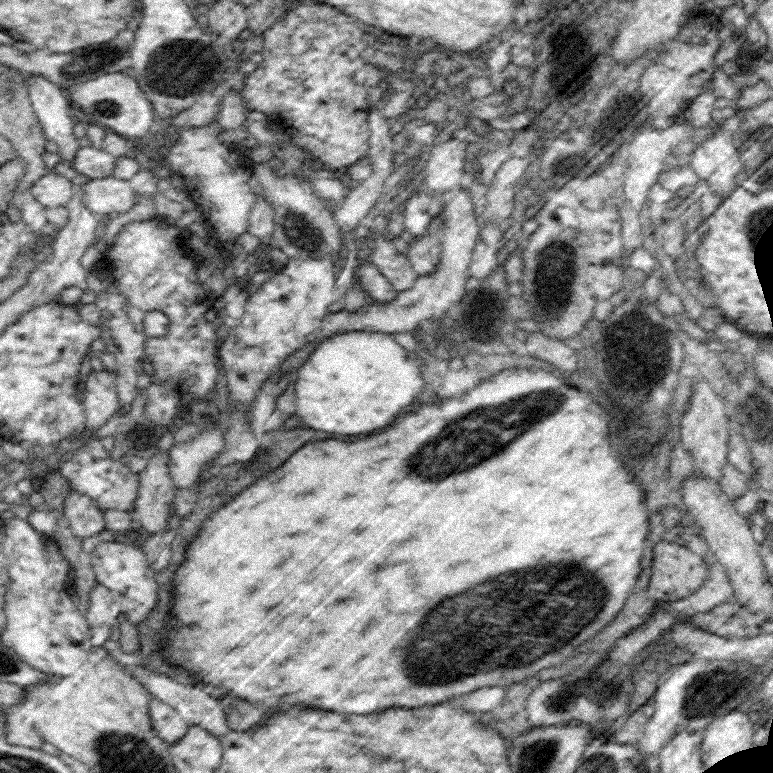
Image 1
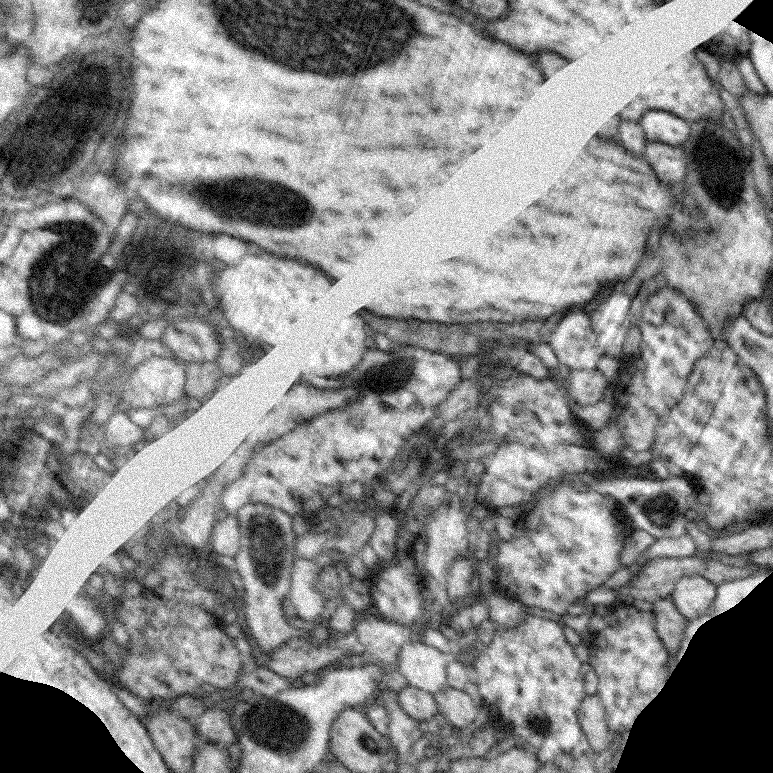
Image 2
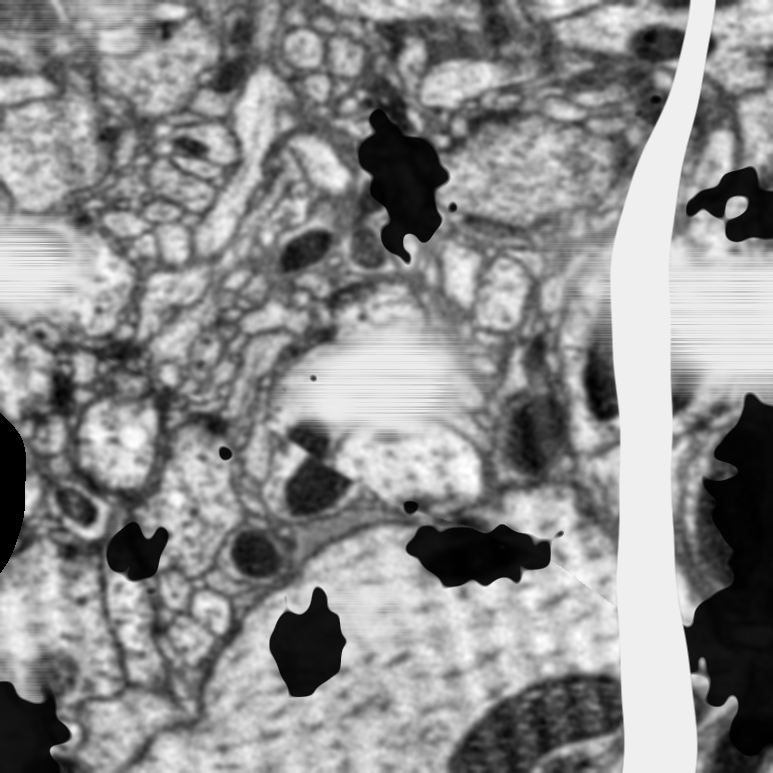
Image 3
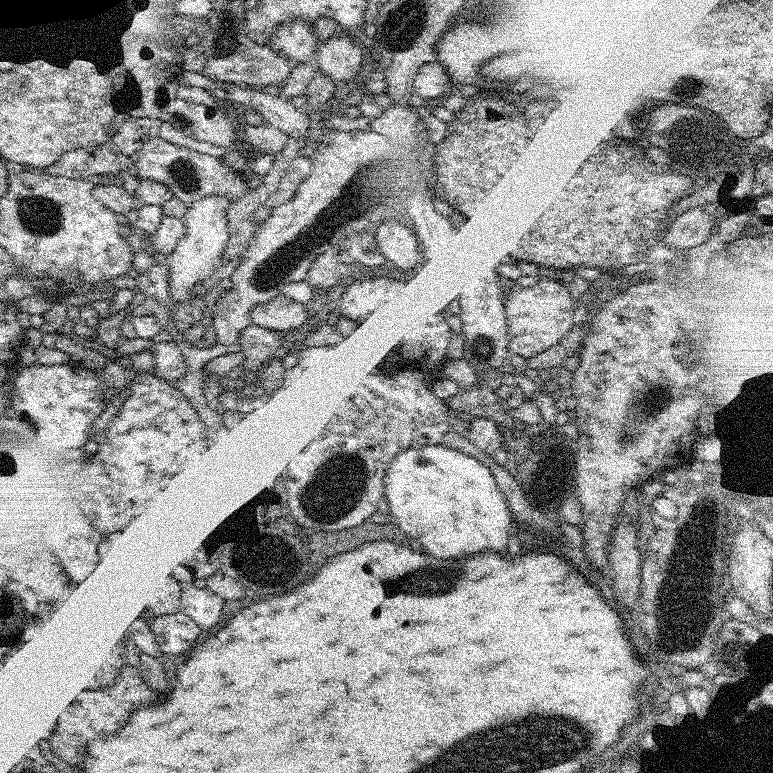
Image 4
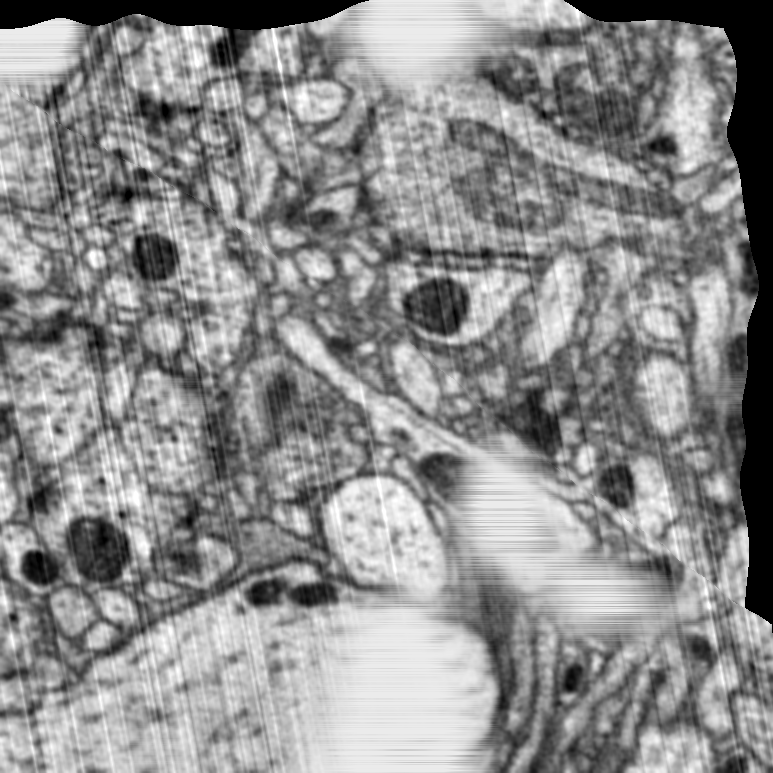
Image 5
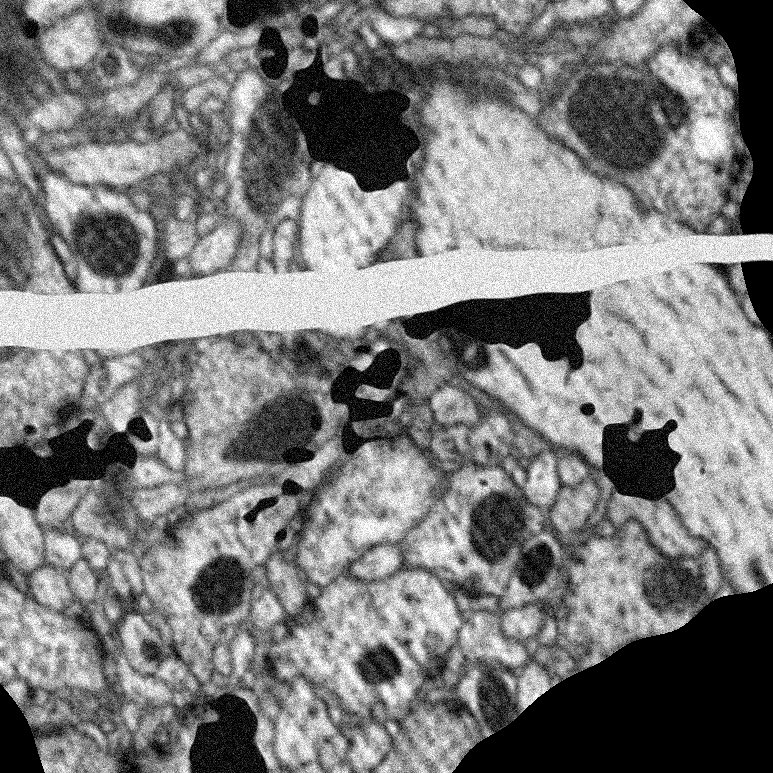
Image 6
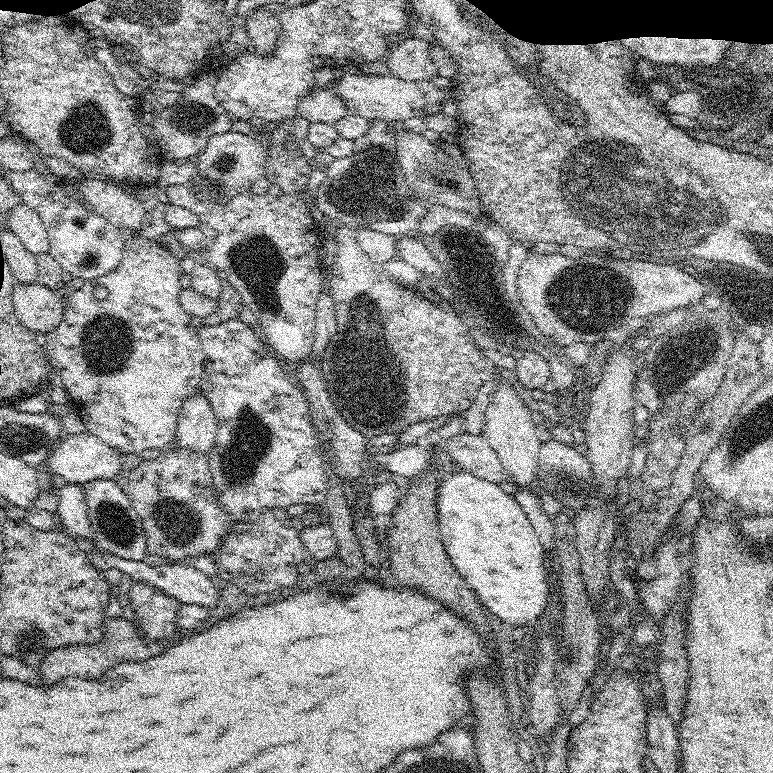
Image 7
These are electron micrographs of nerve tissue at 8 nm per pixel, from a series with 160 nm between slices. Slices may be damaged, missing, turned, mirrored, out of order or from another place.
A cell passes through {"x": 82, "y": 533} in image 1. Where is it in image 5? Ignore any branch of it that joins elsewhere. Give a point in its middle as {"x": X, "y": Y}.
{"x": 73, "y": 611}

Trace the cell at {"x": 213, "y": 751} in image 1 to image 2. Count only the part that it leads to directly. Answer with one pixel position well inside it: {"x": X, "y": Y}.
{"x": 663, "y": 126}

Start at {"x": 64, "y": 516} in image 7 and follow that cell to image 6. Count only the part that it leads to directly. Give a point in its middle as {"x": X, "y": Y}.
{"x": 523, "y": 623}

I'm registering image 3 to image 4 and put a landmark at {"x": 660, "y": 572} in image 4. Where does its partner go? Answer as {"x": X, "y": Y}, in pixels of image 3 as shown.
{"x": 696, "y": 531}

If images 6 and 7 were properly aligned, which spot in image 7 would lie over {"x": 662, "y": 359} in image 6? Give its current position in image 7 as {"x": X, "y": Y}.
{"x": 239, "y": 746}

